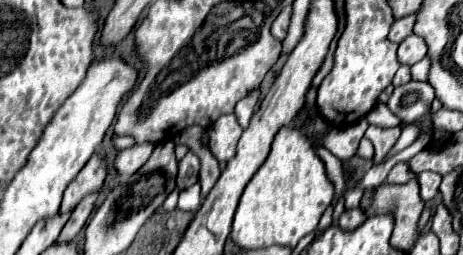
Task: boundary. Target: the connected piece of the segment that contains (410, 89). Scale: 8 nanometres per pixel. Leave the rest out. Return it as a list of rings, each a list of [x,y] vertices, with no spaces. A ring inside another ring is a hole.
[[[408,82],[398,86],[388,100],[388,108],[396,114],[402,122],[414,122],[430,110],[434,100],[434,88],[426,82]]]

